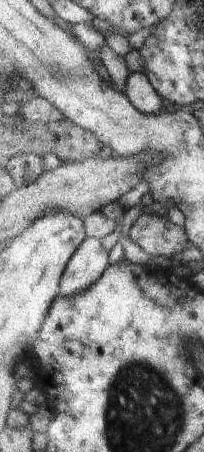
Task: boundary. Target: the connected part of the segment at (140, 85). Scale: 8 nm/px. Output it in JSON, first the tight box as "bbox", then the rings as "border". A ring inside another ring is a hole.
{"bbox":[125,72,170,115],"border":[[[144,72],[129,73],[125,83],[125,93],[142,113],[158,115],[170,108]]]}

